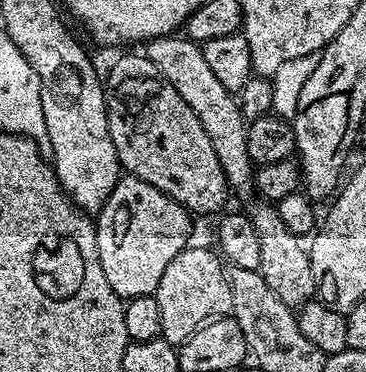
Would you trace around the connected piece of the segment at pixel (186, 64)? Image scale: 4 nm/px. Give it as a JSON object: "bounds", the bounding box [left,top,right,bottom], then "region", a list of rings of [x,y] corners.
{"bounds":[145,35,256,197],"region":[[[172,35],[170,37],[154,37],[146,42],[145,55],[157,67],[157,71],[173,88],[177,95],[193,107],[193,115],[201,119],[201,127],[209,135],[213,143],[213,151],[217,151],[217,159],[221,159],[221,167],[227,176],[227,183],[232,194],[239,197],[252,196],[255,187],[256,166],[249,159],[247,146],[247,127],[245,114],[239,107],[236,94],[230,93],[218,79],[213,76],[209,63],[205,60],[200,42],[191,41],[186,35]]]}

